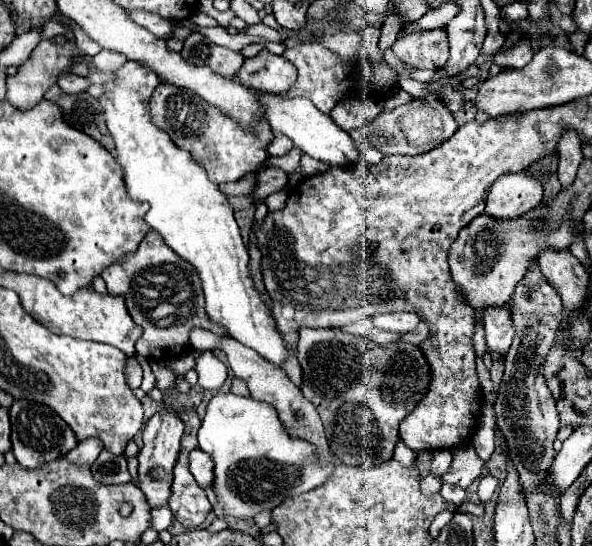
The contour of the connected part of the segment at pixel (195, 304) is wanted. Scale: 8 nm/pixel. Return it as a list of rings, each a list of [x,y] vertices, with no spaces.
[[[152,230],[136,252],[124,254],[120,260],[106,266],[100,276],[110,294],[124,294],[128,314],[142,328],[142,336],[136,342],[136,354],[140,360],[176,358],[184,354],[188,348],[188,332],[194,326],[224,334],[224,330],[218,330],[218,326],[206,318],[204,298],[194,268],[178,258],[178,254],[174,254]]]

